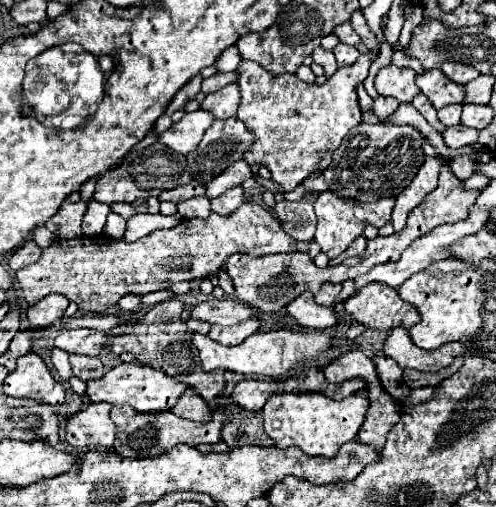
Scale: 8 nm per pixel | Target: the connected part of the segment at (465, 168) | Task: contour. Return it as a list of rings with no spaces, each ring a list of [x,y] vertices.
[[[456,156],[452,162],[450,162],[450,168],[454,172],[456,178],[460,180],[466,180],[472,176],[472,168],[474,168],[474,160],[470,156]]]

